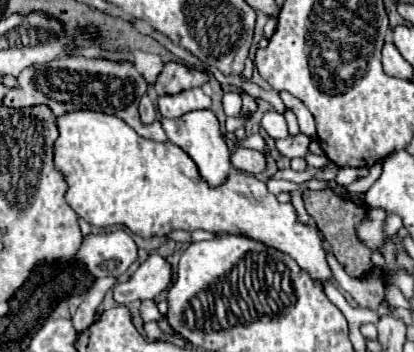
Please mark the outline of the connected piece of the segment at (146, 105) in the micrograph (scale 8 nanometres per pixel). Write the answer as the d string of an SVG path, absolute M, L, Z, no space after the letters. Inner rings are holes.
M148 93L140 99L140 117L144 123L156 121L156 111L154 111L154 105L152 105L152 99L148 97Z

